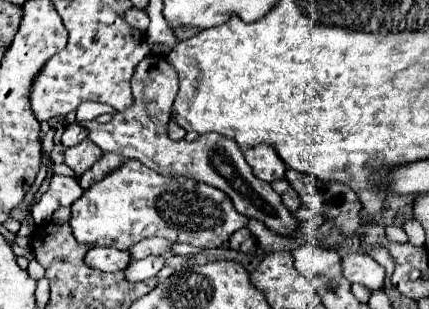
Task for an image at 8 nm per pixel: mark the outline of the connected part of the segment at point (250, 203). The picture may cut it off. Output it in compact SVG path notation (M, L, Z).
M148 53L134 69L132 77L132 95L134 105L122 113L116 113L110 123L98 125L94 121L80 123L90 131L90 139L102 149L112 151L122 157L140 159L146 167L170 175L170 177L188 177L196 181L204 181L216 189L222 189L234 203L234 207L246 215L262 221L266 227L270 227L278 235L290 237L296 229L296 219L292 213L284 207L280 195L272 191L270 183L264 183L262 179L254 177L250 165L244 161L242 149L230 141L230 137L222 137L222 133L204 133L194 141L172 141L168 137L168 121L172 115L174 97L178 95L178 73L174 73L174 67L166 61L166 55L162 53Z

